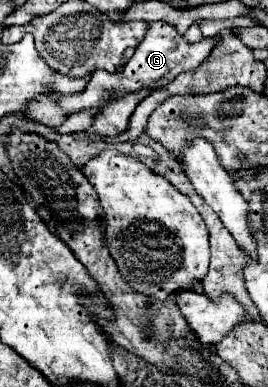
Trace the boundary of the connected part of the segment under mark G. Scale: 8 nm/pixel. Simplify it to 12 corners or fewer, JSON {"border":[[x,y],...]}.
{"border":[[152,22],[122,72],[92,72],[84,92],[62,96],[64,112],[106,96],[170,84],[198,68],[220,34],[186,42]]}

